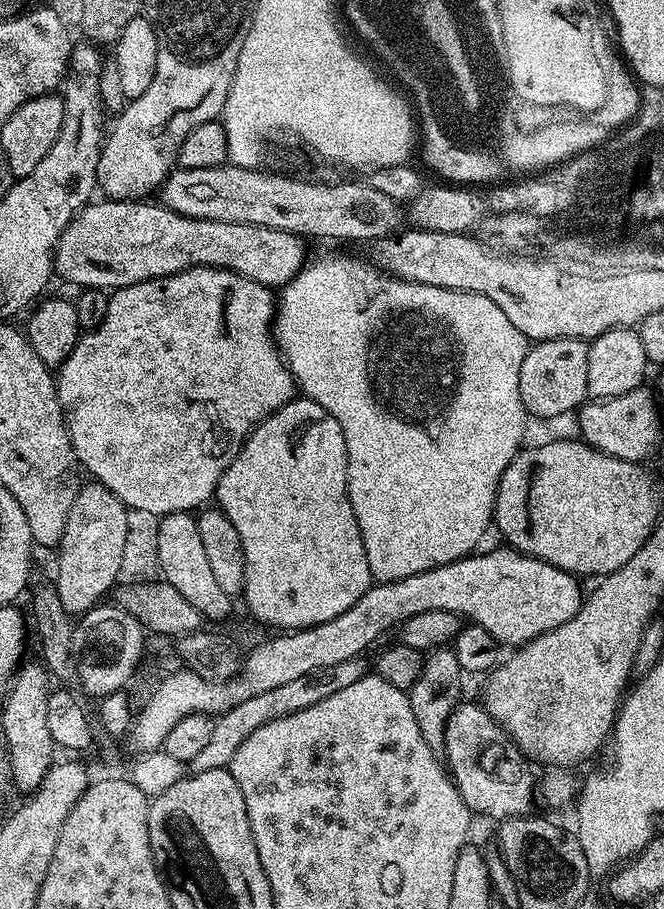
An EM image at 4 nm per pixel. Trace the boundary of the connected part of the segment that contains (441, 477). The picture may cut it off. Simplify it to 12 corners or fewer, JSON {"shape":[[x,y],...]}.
{"shape":[[344,252],[274,339],[338,418],[373,581],[461,560],[530,341]]}

